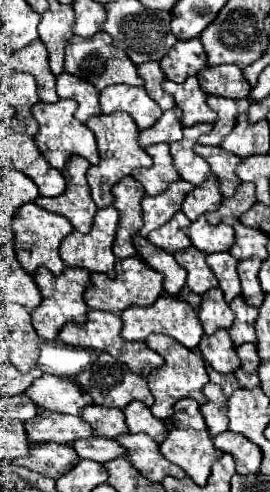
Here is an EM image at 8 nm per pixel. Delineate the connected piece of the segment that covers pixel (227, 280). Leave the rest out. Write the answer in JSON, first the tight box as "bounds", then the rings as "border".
{"bounds":[207,253,241,301],"border":[[[211,253],[207,255],[207,265],[219,279],[219,287],[223,289],[225,301],[233,301],[241,295],[241,283],[237,277],[237,261],[229,253]]]}

